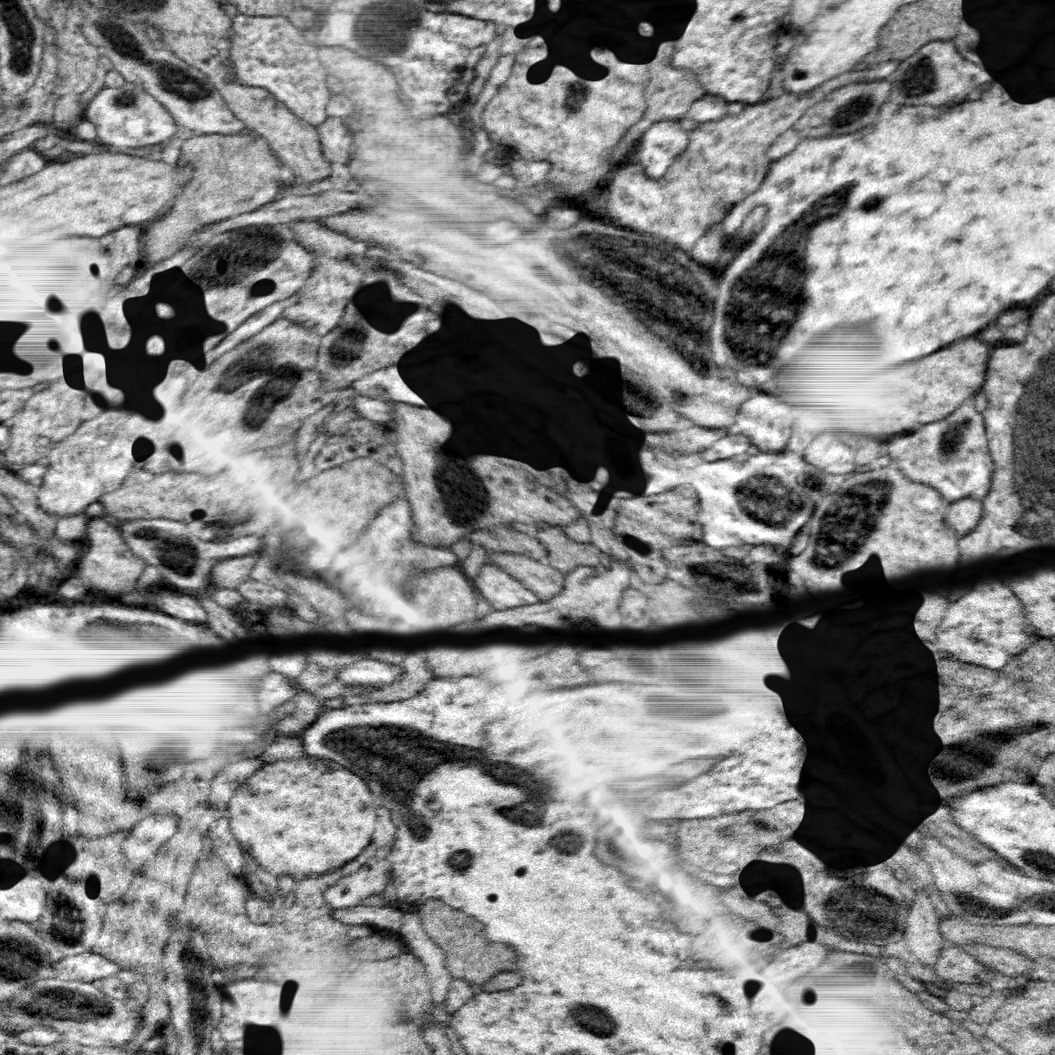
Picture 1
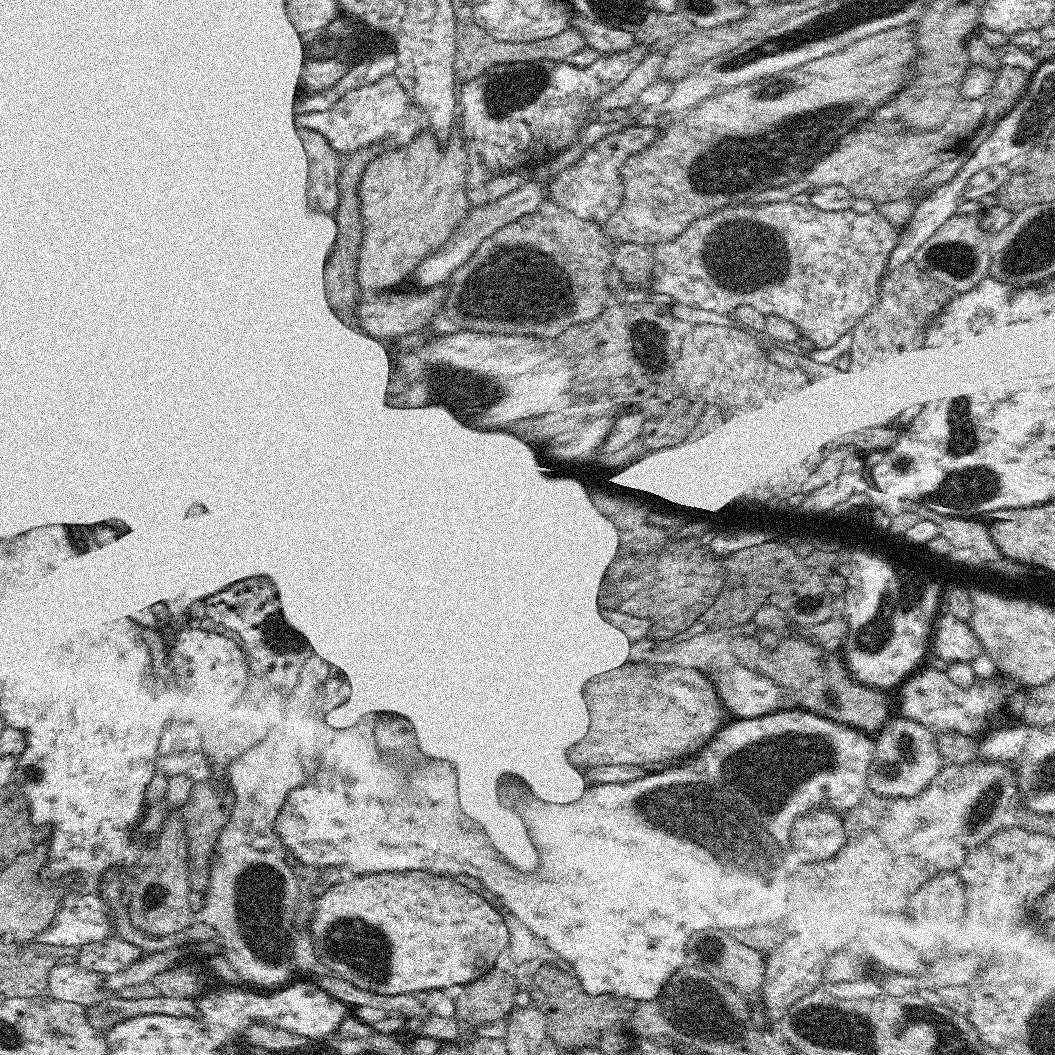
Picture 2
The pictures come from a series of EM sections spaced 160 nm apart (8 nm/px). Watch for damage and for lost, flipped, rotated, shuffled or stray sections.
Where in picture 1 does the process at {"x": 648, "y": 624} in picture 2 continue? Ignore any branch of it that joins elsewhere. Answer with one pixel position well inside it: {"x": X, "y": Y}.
{"x": 499, "y": 590}

